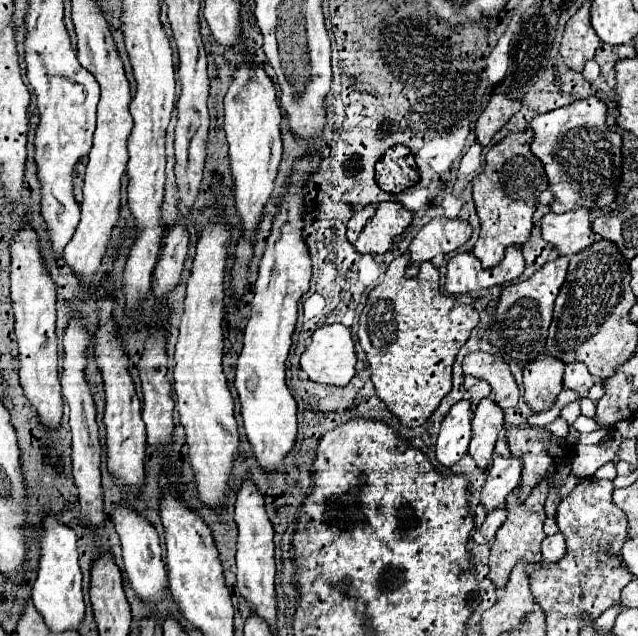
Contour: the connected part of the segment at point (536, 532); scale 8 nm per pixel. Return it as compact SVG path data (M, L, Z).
M542 481L538 487L534 487L534 491L530 493L530 497L526 501L518 499L518 493L510 493L506 499L506 511L508 511L508 519L504 521L504 525L498 529L496 533L496 541L492 543L492 551L490 551L490 573L488 577L492 579L492 583L502 589L508 583L508 575L514 569L514 565L518 561L528 561L528 563L540 563L542 561L542 553L540 553L540 543L546 537L546 533L542 531L542 525L546 521L546 511L544 511L544 501L548 497L550 485L546 481Z

